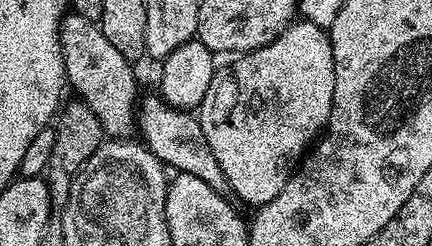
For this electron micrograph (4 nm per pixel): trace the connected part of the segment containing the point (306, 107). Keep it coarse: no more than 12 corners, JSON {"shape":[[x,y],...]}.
{"shape":[[301,18],[215,72],[199,119],[260,206],[329,123],[326,29]]}

